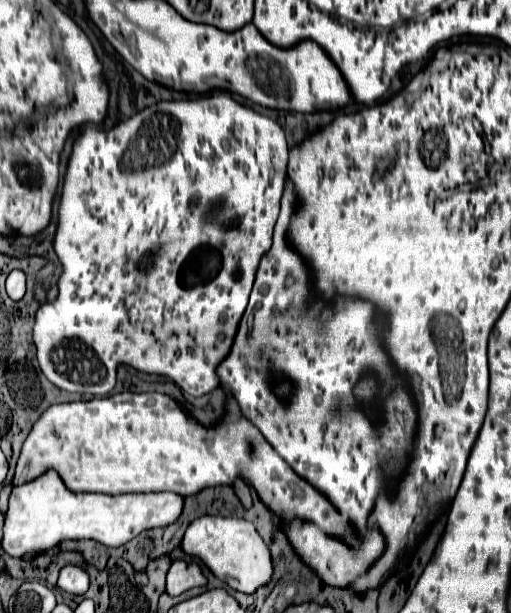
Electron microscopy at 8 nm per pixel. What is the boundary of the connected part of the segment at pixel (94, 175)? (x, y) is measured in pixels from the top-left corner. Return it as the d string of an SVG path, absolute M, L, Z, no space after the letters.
M226 92L214 93L198 100L158 102L120 122L112 130L85 127L85 130L80 130L72 148L58 210L54 250L64 266L64 272L58 280L58 298L50 304L40 306L34 324L34 344L42 372L54 386L62 390L106 396L116 384L118 364L130 364L142 372L154 372L172 378L190 396L204 396L218 388L216 366L218 362L222 362L222 358L226 358L226 352L230 352L238 322L248 304L258 262L262 254L266 254L272 246L272 230L280 214L280 198L288 164L288 144L284 130L272 118L258 114L248 106L242 106Z

